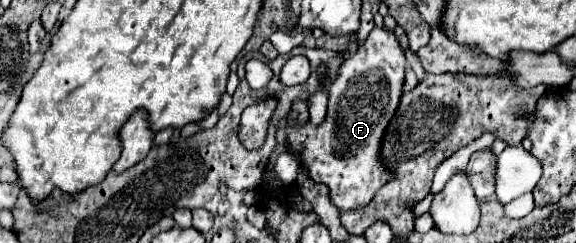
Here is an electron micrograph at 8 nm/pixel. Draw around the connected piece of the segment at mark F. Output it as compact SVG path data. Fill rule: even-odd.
M375 27L365 45L343 61L339 79L335 79L329 89L329 105L323 125L313 127L307 123L289 129L291 151L299 149L301 163L309 169L309 175L319 183L329 185L331 201L337 209L363 207L371 201L375 191L391 179L379 163L379 143L399 105L405 65L405 51L401 49L395 31Z

